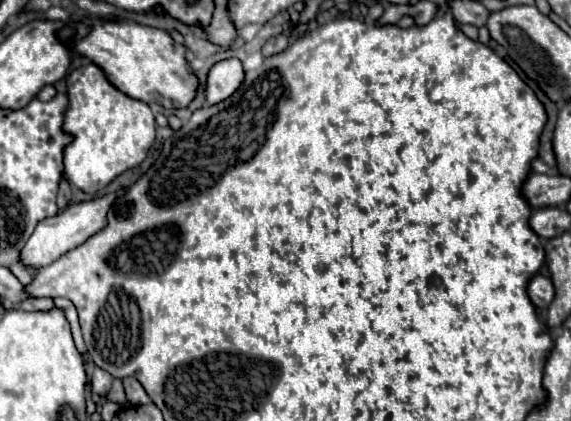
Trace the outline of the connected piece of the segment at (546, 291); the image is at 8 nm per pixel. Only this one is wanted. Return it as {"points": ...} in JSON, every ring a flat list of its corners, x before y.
{"points":[[533,275,533,277,529,279,527,293,529,293,529,299,533,301,535,307,545,309,545,307,551,303,551,299,553,299,553,283,551,283,549,277]]}

